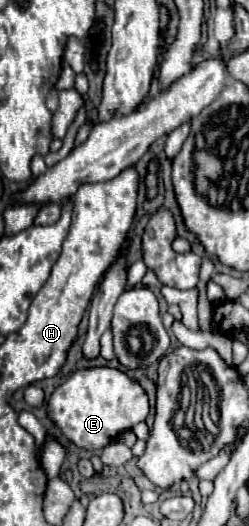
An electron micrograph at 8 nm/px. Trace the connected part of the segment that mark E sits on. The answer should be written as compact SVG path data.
M88 368L74 372L48 400L48 414L58 430L80 448L100 450L120 432L144 422L148 416L148 396L140 384L120 368Z

